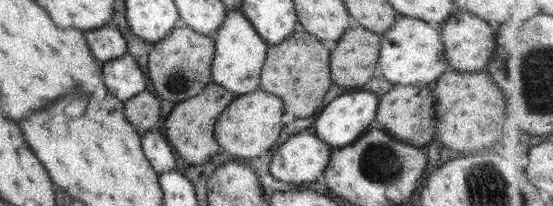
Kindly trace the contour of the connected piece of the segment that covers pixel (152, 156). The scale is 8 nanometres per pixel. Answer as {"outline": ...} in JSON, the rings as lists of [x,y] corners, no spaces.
{"outline":[[[151,129],[144,135],[139,135],[139,140],[145,159],[157,174],[174,169],[174,165],[172,165],[173,150],[164,135]]]}

